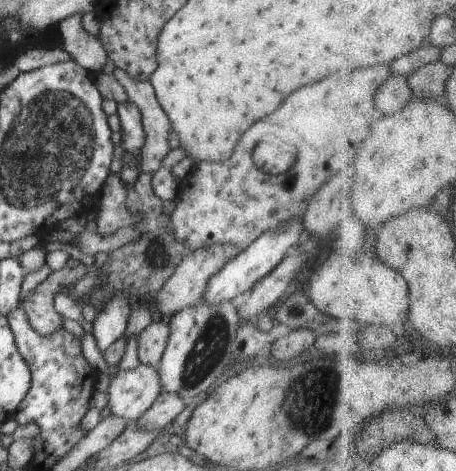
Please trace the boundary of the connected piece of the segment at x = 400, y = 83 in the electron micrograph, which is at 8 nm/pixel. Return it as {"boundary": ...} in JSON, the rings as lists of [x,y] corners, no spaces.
{"boundary":[[[393,76],[379,91],[376,107],[379,115],[398,114],[414,99],[409,76]]]}

